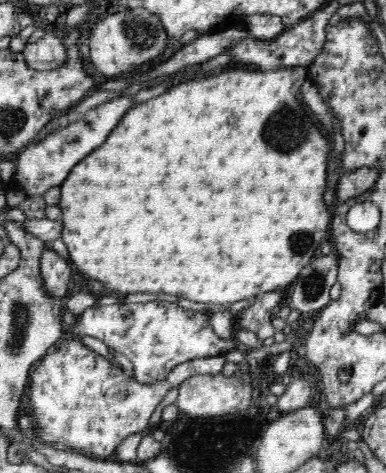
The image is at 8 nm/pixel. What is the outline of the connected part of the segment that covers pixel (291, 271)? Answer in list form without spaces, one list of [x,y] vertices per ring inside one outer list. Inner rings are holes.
[[[248,67],[242,68],[230,68],[229,71],[222,70],[220,74],[209,77],[195,77],[192,79],[183,79],[176,81],[166,92],[154,97],[142,103],[138,103],[136,106],[132,106],[124,118],[122,118],[120,124],[112,129],[112,133],[107,137],[104,145],[101,145],[98,150],[94,150],[92,154],[88,154],[84,160],[80,161],[71,172],[68,174],[68,178],[64,180],[62,186],[60,186],[60,201],[57,204],[60,207],[62,216],[60,217],[62,223],[61,238],[64,244],[68,246],[68,253],[70,253],[69,260],[78,266],[77,271],[85,278],[90,280],[96,280],[104,286],[105,290],[110,292],[116,292],[119,296],[126,296],[126,294],[144,294],[144,292],[162,292],[162,294],[172,294],[172,296],[182,296],[186,300],[192,302],[201,302],[202,304],[234,304],[238,300],[252,300],[257,294],[267,293],[270,291],[282,290],[285,286],[291,283],[298,272],[304,268],[308,263],[313,260],[316,249],[320,246],[322,240],[326,240],[326,234],[328,232],[328,208],[324,206],[324,200],[322,200],[322,194],[324,194],[324,188],[326,188],[326,162],[328,162],[328,152],[330,152],[331,144],[330,139],[320,134],[318,126],[312,122],[312,112],[303,102],[300,96],[300,86],[304,84],[307,79],[307,67],[286,67],[280,68],[280,70],[257,70],[255,68]]]

